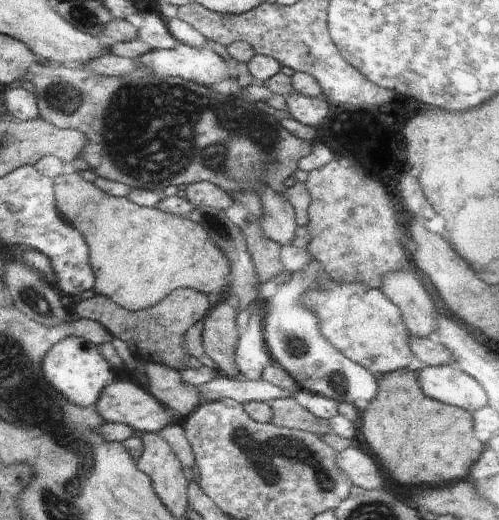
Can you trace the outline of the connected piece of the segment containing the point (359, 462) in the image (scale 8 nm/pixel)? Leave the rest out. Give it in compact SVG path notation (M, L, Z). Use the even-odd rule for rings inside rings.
M345 449L337 455L337 465L345 471L351 481L363 489L379 489L385 479L377 467L377 463L361 449Z

